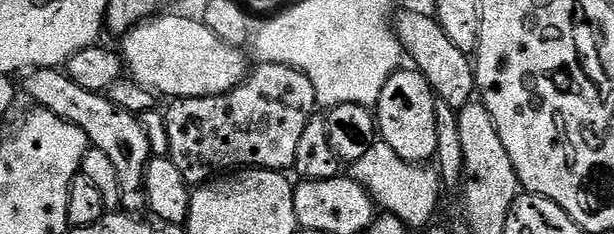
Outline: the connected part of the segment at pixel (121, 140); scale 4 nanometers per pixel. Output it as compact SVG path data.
M36 68L26 75L21 82L21 90L32 98L36 107L53 112L61 120L69 124L77 124L81 132L85 132L88 143L94 149L105 152L109 160L113 160L113 168L117 168L118 189L123 190L123 202L128 211L139 212L145 206L143 177L147 164L153 155L149 148L149 136L145 136L142 121L136 115L125 112L106 93L94 94L81 84L73 84L73 80L59 68Z

